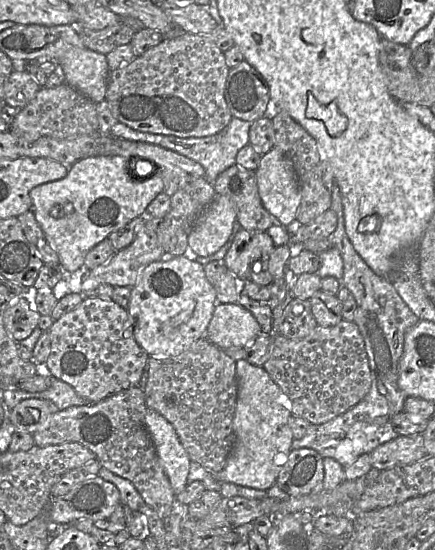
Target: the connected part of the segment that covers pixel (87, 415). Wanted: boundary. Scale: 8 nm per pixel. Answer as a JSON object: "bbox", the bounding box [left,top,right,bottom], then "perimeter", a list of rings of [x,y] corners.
{"bbox":[33,387,176,518],"perimeter":[[[132,387],[88,405],[72,406],[50,416],[44,428],[33,433],[35,445],[46,447],[76,442],[90,449],[100,465],[129,480],[160,517],[168,518],[176,496],[165,474],[152,438],[145,426],[148,406],[144,391]]]}

